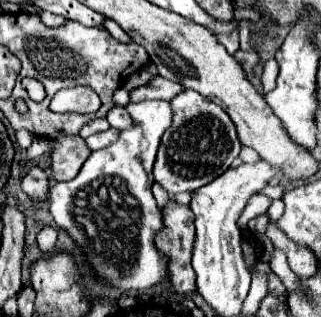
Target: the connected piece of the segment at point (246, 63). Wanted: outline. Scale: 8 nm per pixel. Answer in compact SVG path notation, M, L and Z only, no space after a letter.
M240 50L240 52L238 52L234 58L236 58L236 60L238 60L242 66L244 66L244 70L246 70L246 72L254 72L256 64L260 62L258 54L254 54L254 52L248 52L248 54L246 54L246 52L242 52L242 50Z

